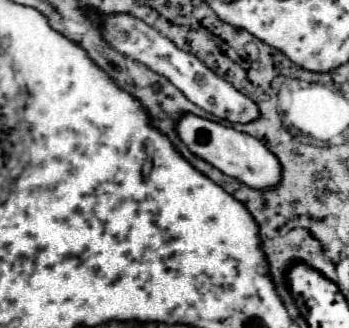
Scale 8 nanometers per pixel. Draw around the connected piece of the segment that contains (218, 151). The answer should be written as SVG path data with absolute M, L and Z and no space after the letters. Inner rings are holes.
M185 112L177 118L175 132L195 156L199 156L201 160L213 164L223 174L233 176L251 188L273 188L281 178L281 166L277 158L265 148L265 144L249 134L233 130L231 126L223 126L221 122Z

